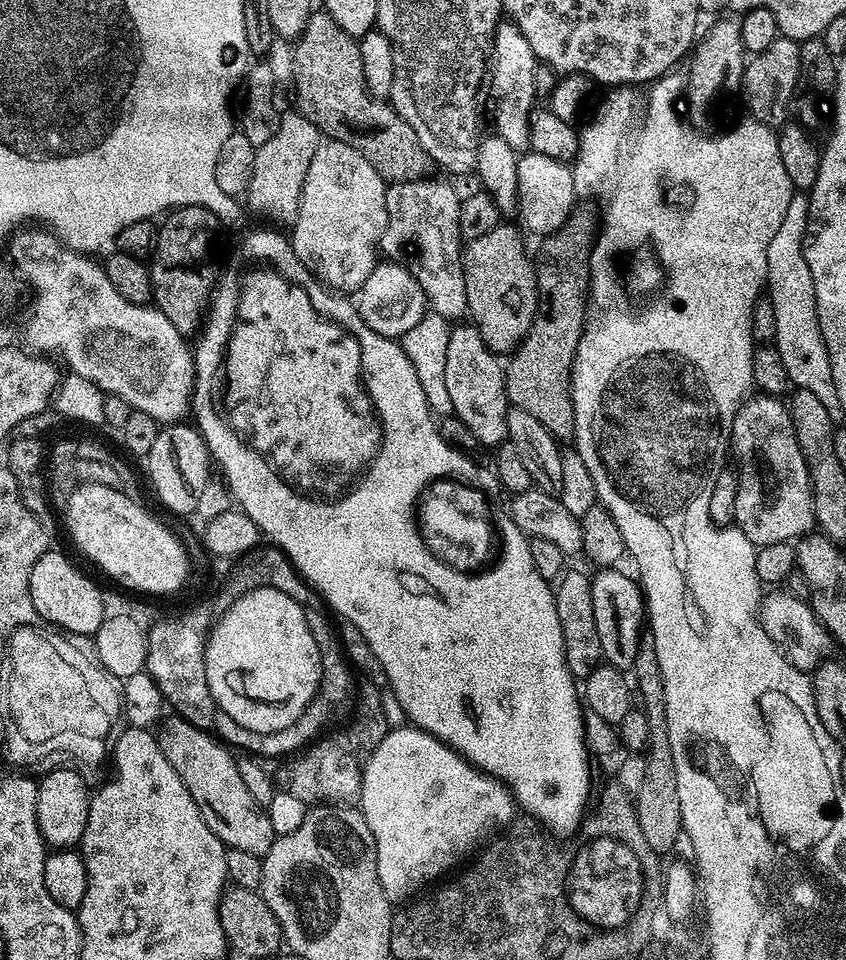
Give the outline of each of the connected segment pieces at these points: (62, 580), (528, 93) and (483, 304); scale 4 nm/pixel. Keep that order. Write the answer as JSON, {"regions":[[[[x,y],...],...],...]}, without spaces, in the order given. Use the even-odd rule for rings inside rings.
{"regions":[[[[55,550],[44,552],[42,558],[34,562],[33,572],[30,574],[30,598],[43,621],[73,637],[91,637],[105,619],[103,591],[96,589],[96,584],[90,577],[83,576],[62,553]]],[[[502,20],[496,27],[492,44],[490,69],[488,72],[488,87],[494,108],[495,133],[505,138],[512,149],[517,152],[525,151],[529,144],[529,122],[535,111],[538,97],[534,82],[534,70],[538,63],[536,55],[526,41],[520,28],[509,20]]],[[[501,222],[490,230],[490,234],[467,241],[462,252],[467,315],[476,325],[482,342],[497,354],[510,354],[524,341],[530,322],[534,322],[536,302],[540,299],[540,291],[536,289],[536,265],[533,257],[524,253],[521,229],[513,224]]]]}

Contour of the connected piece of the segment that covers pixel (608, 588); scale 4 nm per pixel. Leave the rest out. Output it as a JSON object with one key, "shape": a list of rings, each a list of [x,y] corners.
{"shape":[[[613,566],[592,576],[594,623],[598,625],[598,638],[602,638],[604,660],[614,668],[628,670],[636,657],[640,633],[646,624],[646,597],[639,583],[620,570]]]}

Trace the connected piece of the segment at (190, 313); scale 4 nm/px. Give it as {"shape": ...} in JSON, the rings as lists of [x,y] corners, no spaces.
{"shape":[[[188,204],[184,208],[169,211],[163,217],[164,225],[159,225],[156,247],[150,257],[155,307],[166,314],[170,322],[174,322],[180,335],[185,338],[191,337],[196,327],[201,327],[218,283],[218,268],[216,272],[216,264],[211,256],[212,228],[208,225],[208,220],[212,219],[212,212],[206,210],[203,204]]]}

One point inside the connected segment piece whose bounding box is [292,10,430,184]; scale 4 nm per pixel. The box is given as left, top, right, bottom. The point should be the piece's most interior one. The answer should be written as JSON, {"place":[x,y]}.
{"place":[331,91]}

